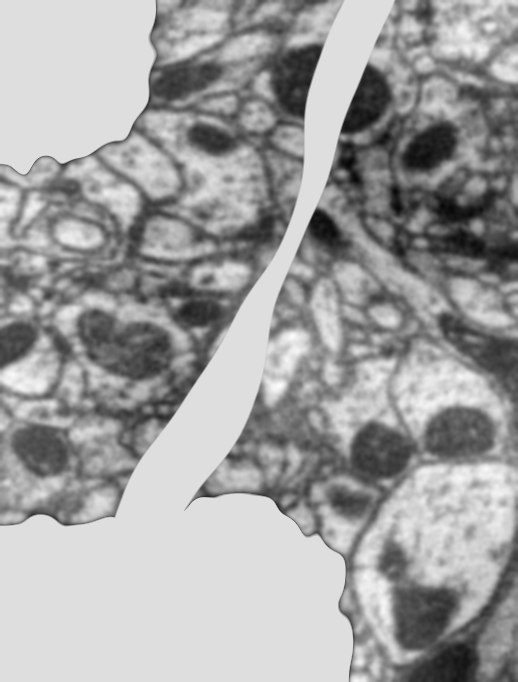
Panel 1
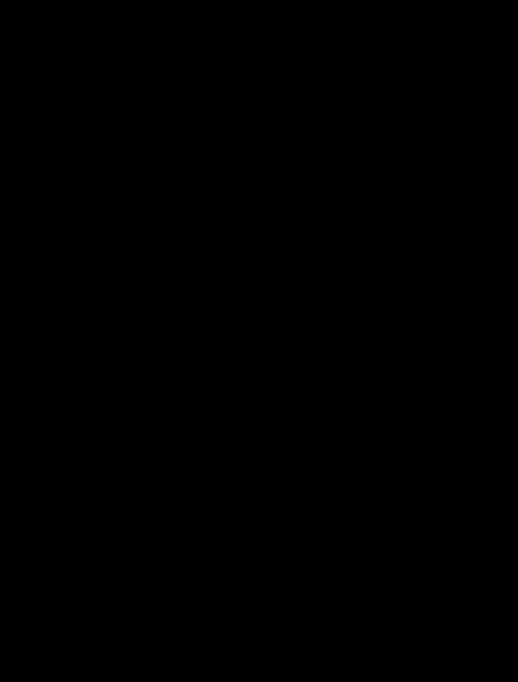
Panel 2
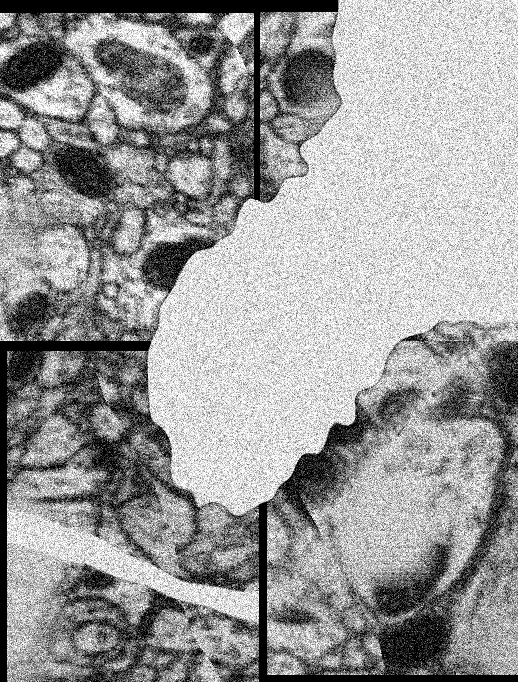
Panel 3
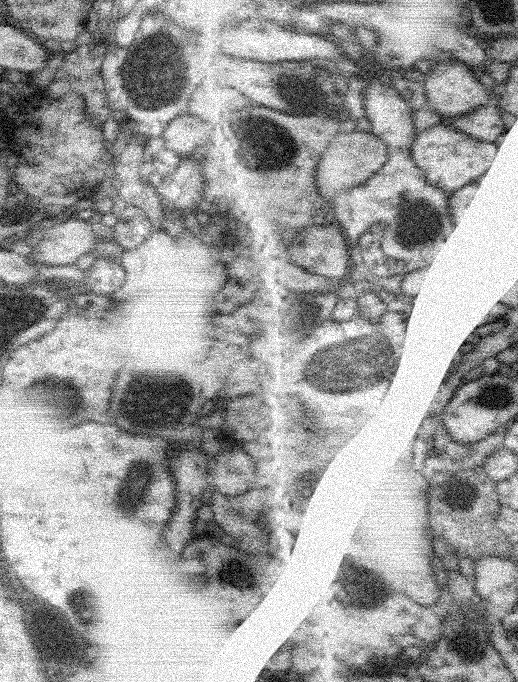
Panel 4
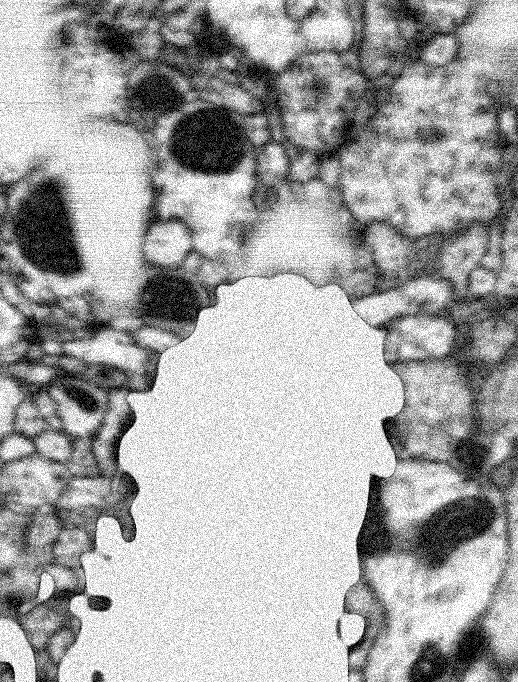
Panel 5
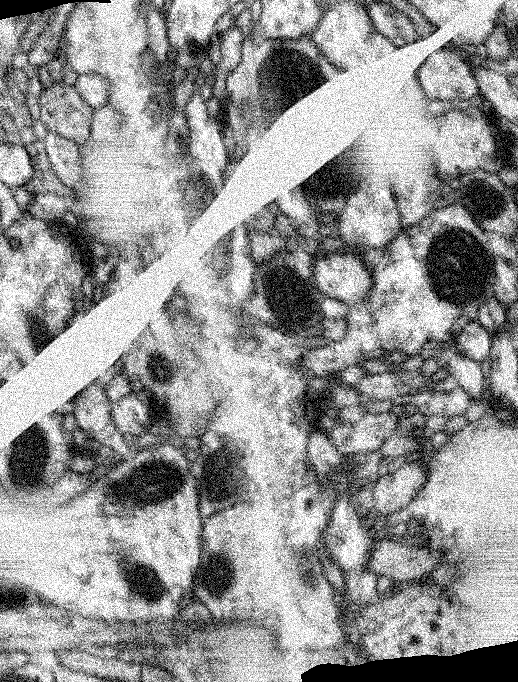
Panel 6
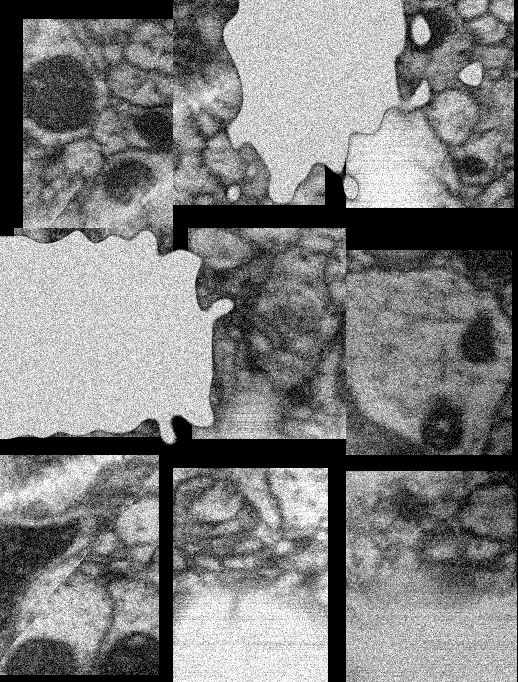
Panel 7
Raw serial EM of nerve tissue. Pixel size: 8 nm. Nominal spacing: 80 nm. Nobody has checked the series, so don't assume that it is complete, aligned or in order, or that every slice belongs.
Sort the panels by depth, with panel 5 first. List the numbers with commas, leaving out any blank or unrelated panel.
5, 6, 4, 7, 1, 3

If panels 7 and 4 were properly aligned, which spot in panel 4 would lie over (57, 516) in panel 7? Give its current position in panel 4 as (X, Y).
(41, 284)

